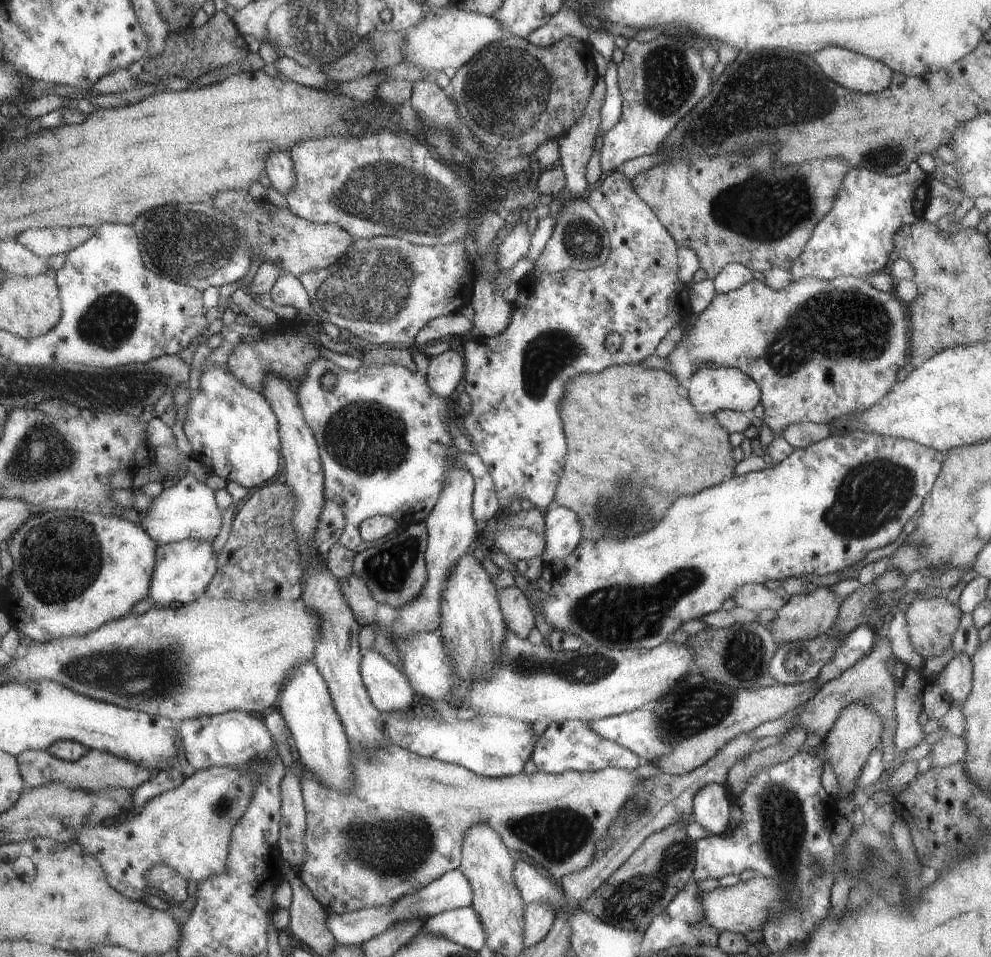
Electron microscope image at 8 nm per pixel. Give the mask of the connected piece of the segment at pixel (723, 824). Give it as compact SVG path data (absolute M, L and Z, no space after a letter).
M709 783L693 797L691 821L704 828L710 838L727 830L730 815L728 794L725 785Z

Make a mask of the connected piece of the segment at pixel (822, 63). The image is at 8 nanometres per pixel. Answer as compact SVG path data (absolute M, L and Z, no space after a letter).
M837 47L811 54L813 62L825 70L825 76L857 92L879 92L889 86L892 71L883 62Z

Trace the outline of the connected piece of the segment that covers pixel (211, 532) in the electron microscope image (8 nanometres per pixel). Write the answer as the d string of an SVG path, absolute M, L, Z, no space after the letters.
M187 472L174 486L165 489L155 499L155 506L149 512L140 514L142 528L152 536L159 545L167 545L183 540L199 540L214 543L224 529L225 512L221 510L216 492L205 482L200 482Z

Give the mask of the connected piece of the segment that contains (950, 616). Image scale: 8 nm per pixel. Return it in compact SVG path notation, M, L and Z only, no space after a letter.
M945 597L912 598L903 614L910 646L923 660L940 656L951 647L952 633L962 616L961 610Z

